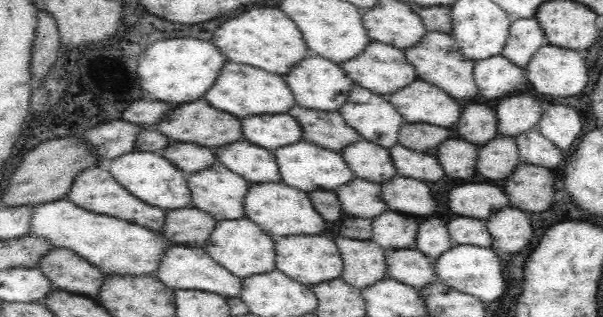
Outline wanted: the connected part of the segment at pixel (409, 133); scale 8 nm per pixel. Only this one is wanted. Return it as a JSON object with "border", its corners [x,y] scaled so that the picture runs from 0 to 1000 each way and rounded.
{"border":[[[668,388],[660,410],[660,448],[682,473],[721,473],[738,435],[745,435],[741,404],[705,388]]]}

